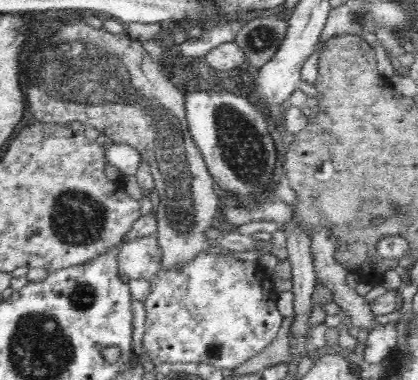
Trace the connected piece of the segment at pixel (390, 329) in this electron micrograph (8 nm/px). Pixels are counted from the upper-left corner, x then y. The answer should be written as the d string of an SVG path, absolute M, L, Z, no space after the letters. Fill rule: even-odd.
M382 324L370 332L365 341L364 360L368 364L380 364L384 359L396 351L397 329L396 324Z

